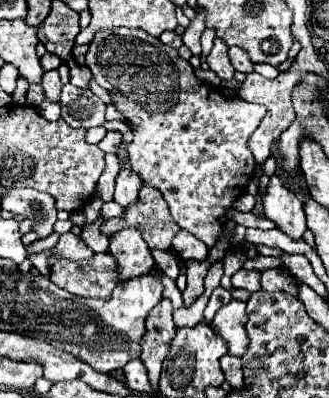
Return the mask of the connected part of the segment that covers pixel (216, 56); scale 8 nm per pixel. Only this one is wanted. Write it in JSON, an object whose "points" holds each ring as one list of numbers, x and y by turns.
{"points":[[214,39,214,47,212,51,208,53,206,57,206,63,208,67,222,79,222,81,230,81,234,77,234,67,230,65,230,59,228,59,228,47,222,39]]}

